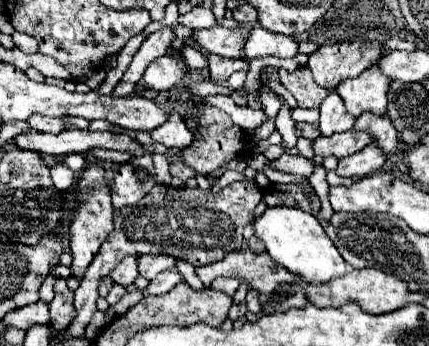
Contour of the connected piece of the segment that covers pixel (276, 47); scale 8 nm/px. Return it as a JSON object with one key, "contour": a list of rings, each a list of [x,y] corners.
{"contour":[[[252,28],[244,44],[244,54],[248,60],[260,58],[260,56],[292,58],[298,54],[298,42],[292,36],[280,36],[264,28]]]}

